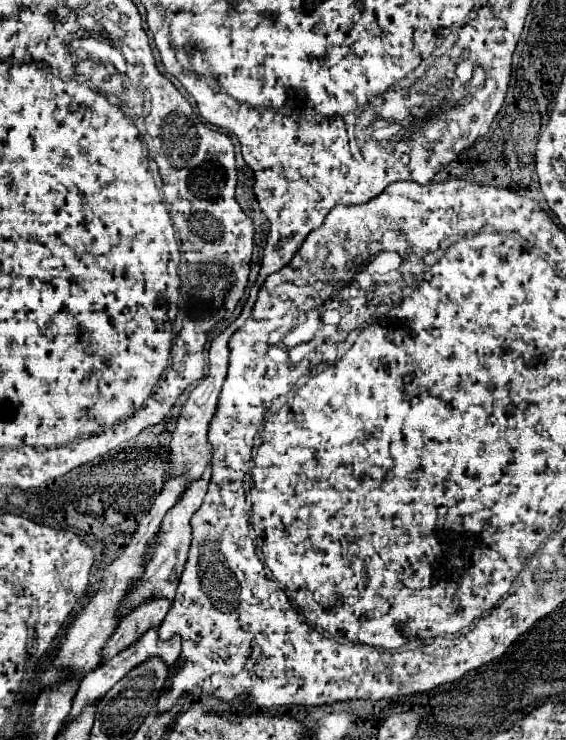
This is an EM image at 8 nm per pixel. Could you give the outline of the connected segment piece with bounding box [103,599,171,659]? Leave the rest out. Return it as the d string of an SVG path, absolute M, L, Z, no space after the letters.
M153 599L151 603L143 603L141 607L137 607L119 623L111 639L107 639L103 647L103 659L115 657L119 651L131 647L131 643L137 643L149 629L157 629L165 619L169 607L169 599Z

